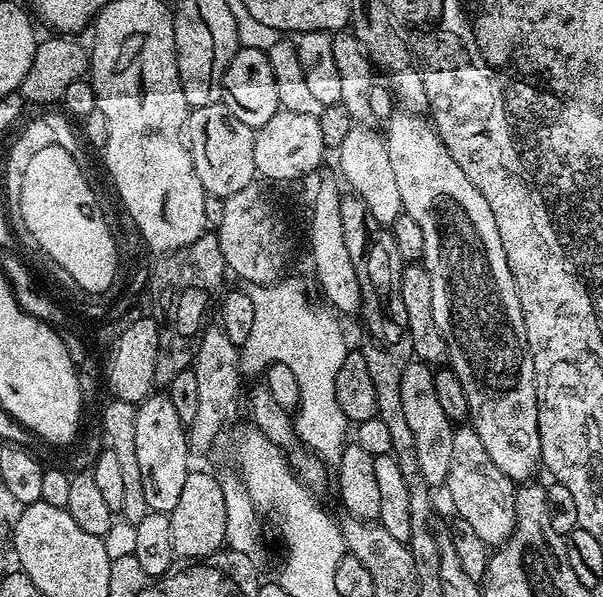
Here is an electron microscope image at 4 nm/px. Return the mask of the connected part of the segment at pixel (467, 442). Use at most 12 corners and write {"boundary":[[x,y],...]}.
{"boundary":[[456,426],[445,492],[488,545],[515,527],[515,488],[474,427]]}

